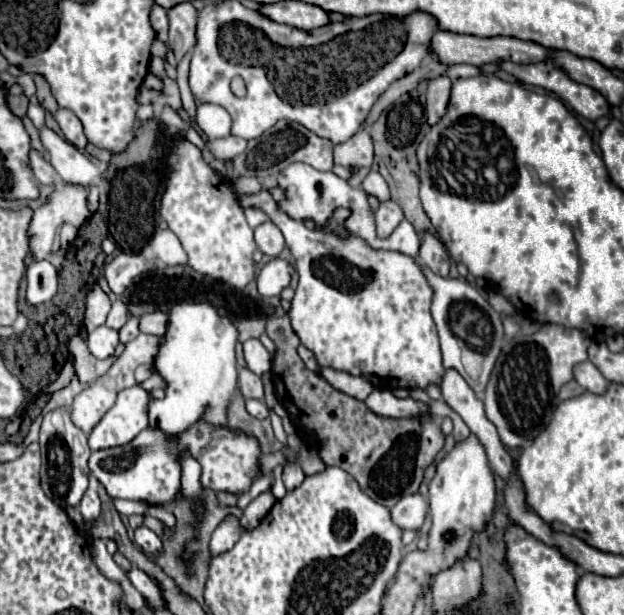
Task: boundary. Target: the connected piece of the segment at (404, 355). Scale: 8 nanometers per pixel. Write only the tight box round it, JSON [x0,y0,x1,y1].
[238,189,444,389]

